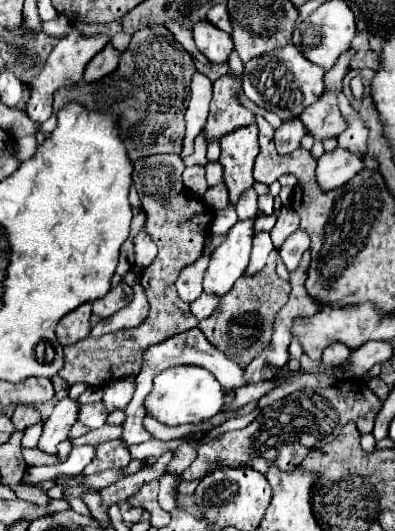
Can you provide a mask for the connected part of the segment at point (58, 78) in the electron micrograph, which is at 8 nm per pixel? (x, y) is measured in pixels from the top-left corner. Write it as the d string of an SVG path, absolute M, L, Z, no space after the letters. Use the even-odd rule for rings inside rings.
M78 32L68 34L66 38L62 38L56 48L50 52L50 58L46 60L44 68L40 70L40 74L36 78L30 80L30 100L26 102L26 116L38 124L46 122L52 114L52 96L56 90L66 88L66 86L74 86L82 80L82 72L86 68L86 64L108 44L108 36L82 36Z

